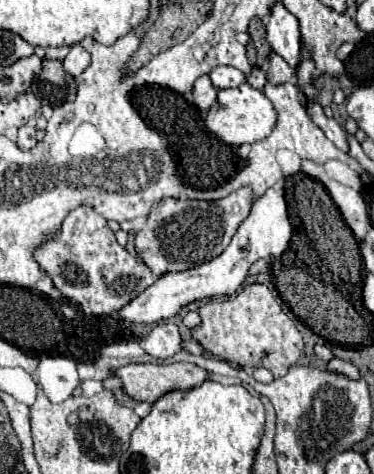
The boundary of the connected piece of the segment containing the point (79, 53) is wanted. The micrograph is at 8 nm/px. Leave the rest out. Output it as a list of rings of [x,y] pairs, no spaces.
[[[73,44],[71,46],[71,52],[65,56],[65,60],[63,60],[63,66],[67,68],[67,72],[71,74],[71,76],[79,76],[85,68],[87,68],[87,64],[91,62],[91,56],[89,56],[89,52],[81,46],[81,44]]]

